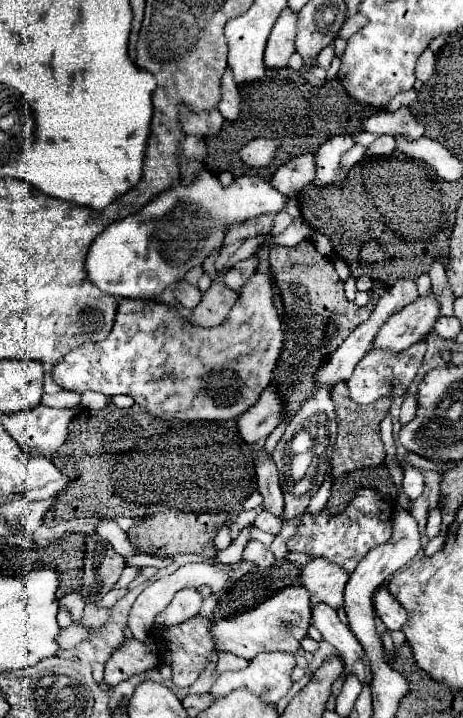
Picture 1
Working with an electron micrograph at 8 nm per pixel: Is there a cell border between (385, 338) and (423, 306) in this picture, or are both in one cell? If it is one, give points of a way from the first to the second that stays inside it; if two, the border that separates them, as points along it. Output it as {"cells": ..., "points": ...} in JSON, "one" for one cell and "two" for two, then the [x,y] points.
{"cells":"one","points":[[402,320]]}

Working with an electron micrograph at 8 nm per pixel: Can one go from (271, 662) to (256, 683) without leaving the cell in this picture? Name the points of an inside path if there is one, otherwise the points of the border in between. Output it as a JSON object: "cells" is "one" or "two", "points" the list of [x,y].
{"cells":"one","points":[[257,668]]}

